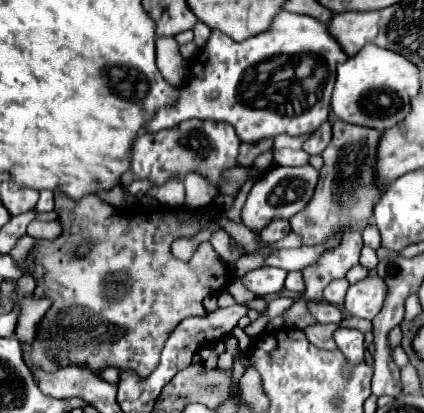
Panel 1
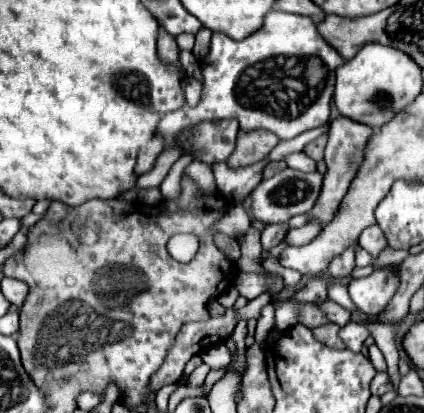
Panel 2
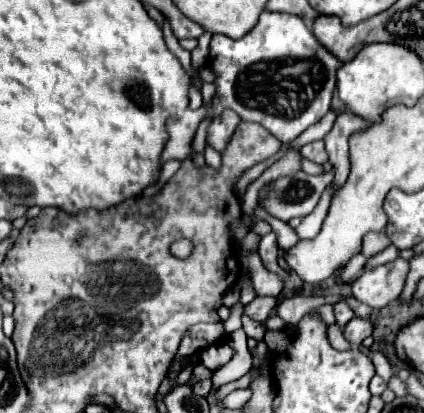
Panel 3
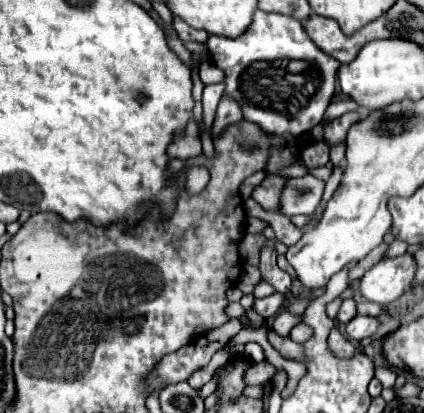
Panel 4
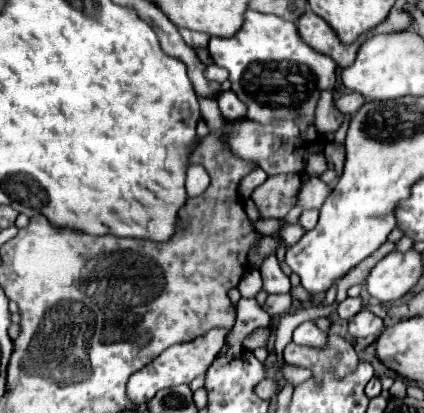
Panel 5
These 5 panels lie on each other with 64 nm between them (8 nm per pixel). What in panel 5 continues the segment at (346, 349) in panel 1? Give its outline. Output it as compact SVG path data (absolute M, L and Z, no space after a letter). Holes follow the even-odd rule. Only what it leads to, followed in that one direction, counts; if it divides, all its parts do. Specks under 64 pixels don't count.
M362 308L348 324L348 332L354 338L374 338L378 336L378 332L384 328L382 318L378 318L376 314L372 314L370 310Z

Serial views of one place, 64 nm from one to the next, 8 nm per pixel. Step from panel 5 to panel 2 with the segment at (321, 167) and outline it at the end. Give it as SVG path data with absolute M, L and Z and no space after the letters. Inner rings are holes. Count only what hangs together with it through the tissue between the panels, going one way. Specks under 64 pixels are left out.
M326 134L324 136L320 136L318 140L314 140L314 142L310 142L310 144L306 144L304 146L304 154L306 156L310 156L312 160L316 160L316 162L320 162L320 160L324 160L324 148L326 148Z

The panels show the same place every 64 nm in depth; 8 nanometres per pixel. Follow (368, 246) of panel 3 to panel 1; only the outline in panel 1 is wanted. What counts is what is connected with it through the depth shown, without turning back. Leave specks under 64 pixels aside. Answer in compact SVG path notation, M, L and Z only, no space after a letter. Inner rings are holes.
M368 224L362 232L362 240L366 246L372 246L374 250L378 250L382 244L380 244L380 232L376 228L376 224Z

